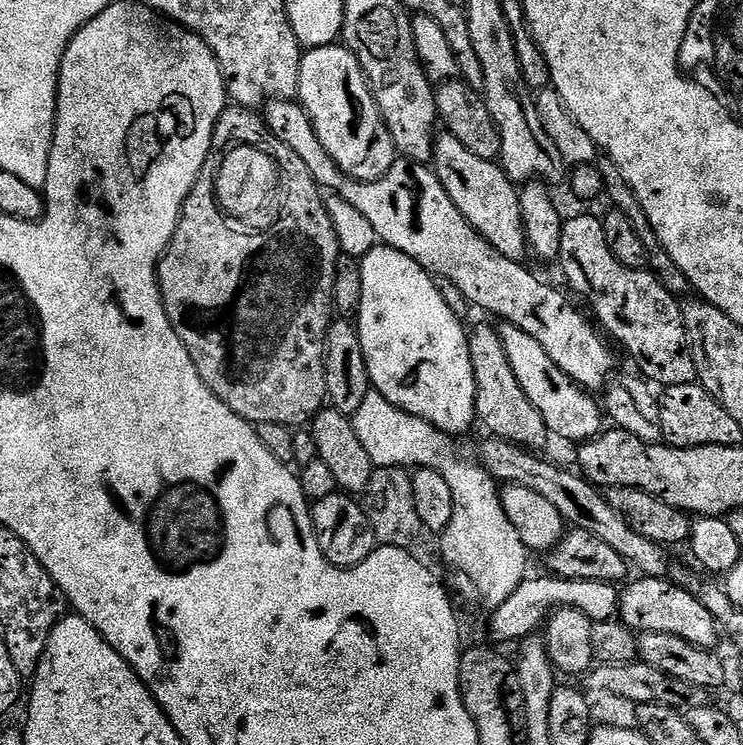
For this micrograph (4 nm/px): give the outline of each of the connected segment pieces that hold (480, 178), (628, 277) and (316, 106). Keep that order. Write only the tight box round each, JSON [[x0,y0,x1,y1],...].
[[434,130,528,262],[558,215,696,386],[298,44,398,180]]

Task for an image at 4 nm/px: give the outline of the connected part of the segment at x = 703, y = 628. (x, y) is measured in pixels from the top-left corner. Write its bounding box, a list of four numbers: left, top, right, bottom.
[618,576,722,650]

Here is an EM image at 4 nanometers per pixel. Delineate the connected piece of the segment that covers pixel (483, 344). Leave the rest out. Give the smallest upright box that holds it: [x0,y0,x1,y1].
[468,324,550,450]

